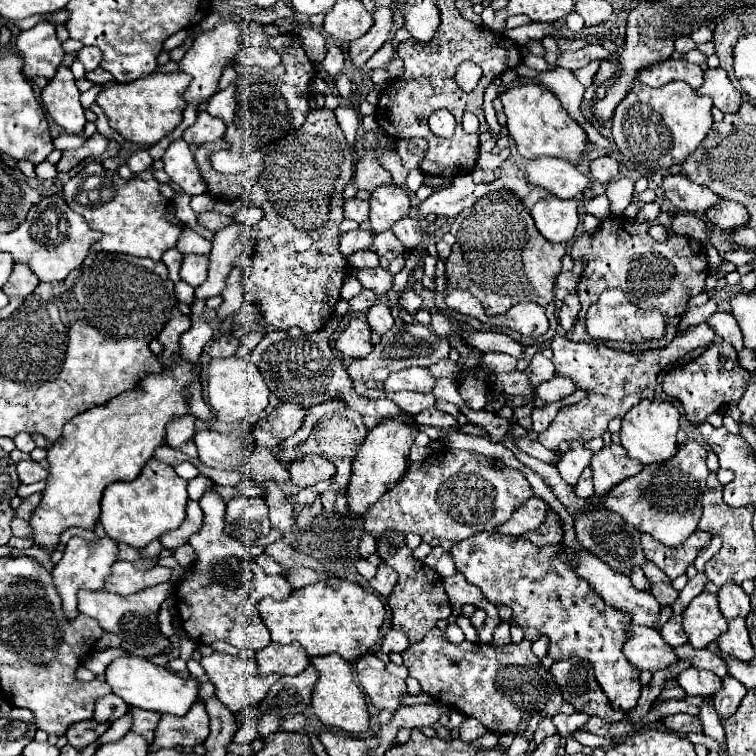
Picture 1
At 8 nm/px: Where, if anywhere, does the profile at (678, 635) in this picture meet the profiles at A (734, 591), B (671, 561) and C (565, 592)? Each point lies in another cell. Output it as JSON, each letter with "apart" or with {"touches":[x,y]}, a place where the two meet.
{"A":"apart","B":"apart","C":"apart"}

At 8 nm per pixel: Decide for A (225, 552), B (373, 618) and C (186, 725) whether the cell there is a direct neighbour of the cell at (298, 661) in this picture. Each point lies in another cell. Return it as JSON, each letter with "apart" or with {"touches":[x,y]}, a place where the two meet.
{"A":{"touches":[264,647]},"B":{"touches":[291,642]},"C":"apart"}

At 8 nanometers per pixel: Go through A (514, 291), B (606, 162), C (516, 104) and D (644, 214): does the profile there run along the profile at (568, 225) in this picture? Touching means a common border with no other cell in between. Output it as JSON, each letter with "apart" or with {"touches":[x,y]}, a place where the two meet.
{"A":{"touches":[541,234]},"B":"apart","C":"apart","D":"apart"}

